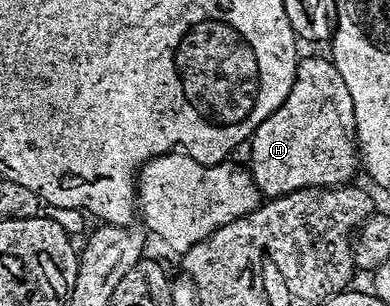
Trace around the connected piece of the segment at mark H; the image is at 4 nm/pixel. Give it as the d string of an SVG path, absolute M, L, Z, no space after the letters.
M307 56L298 61L295 66L295 77L293 78L293 86L289 90L289 94L285 98L285 102L281 102L281 106L277 106L277 110L273 110L269 114L269 118L265 118L265 122L261 122L261 126L255 128L255 133L249 137L249 149L251 148L251 166L249 173L251 180L255 183L256 190L264 197L274 198L276 196L287 196L291 192L297 192L302 188L334 188L343 186L348 183L347 180L354 174L355 168L357 172L357 145L353 139L353 121L351 118L351 99L349 92L345 90L345 82L341 82L341 74L337 74L334 63L330 59L322 60L319 56Z

